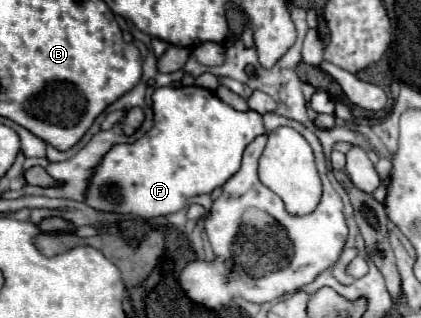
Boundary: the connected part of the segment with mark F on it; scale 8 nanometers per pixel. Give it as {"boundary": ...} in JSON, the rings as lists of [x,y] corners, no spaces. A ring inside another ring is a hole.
{"boundary":[[[159,87],[153,93],[153,113],[155,125],[147,131],[145,137],[133,145],[115,145],[101,165],[95,169],[95,175],[87,189],[87,203],[101,211],[125,213],[141,219],[171,215],[183,209],[189,197],[211,193],[215,187],[221,187],[231,175],[237,173],[243,149],[257,135],[265,133],[261,115],[255,111],[239,113],[227,103],[223,103],[213,91],[203,87]]]}

